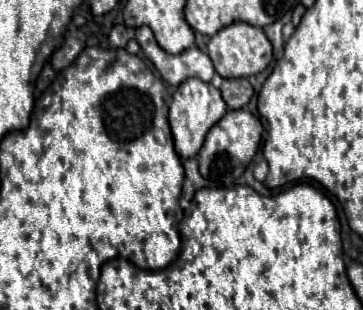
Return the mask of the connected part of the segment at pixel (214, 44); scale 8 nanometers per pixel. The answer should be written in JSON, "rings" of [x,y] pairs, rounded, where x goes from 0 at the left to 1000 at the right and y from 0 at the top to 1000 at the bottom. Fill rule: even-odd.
{"rings":[[[647,71],[636,84],[620,84],[576,129],[576,187],[587,194],[592,232],[609,252],[669,252],[697,245],[730,226],[752,187],[752,148],[741,123],[730,116],[725,90],[691,84],[680,71]]]}

